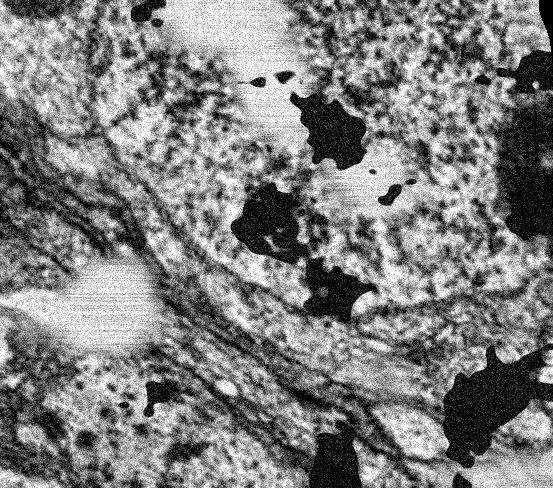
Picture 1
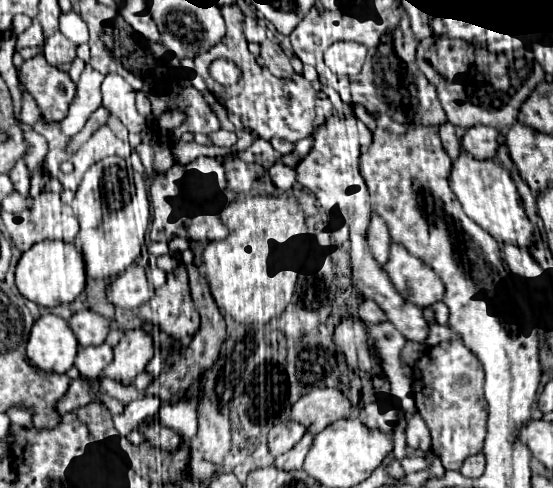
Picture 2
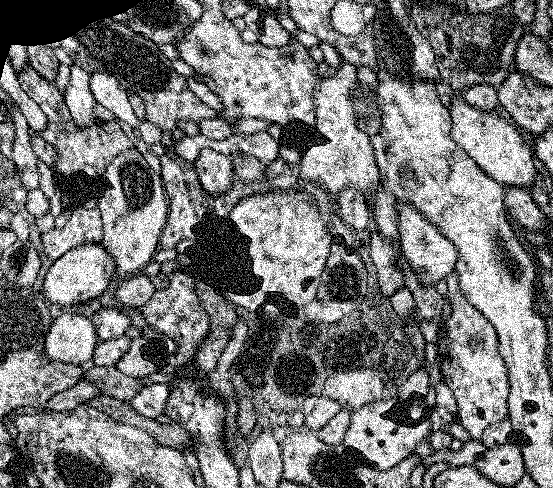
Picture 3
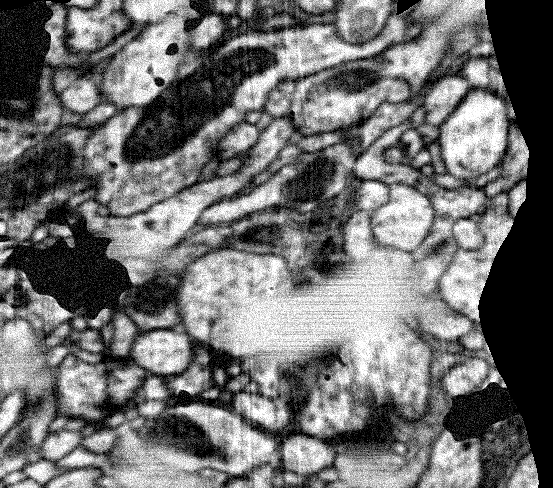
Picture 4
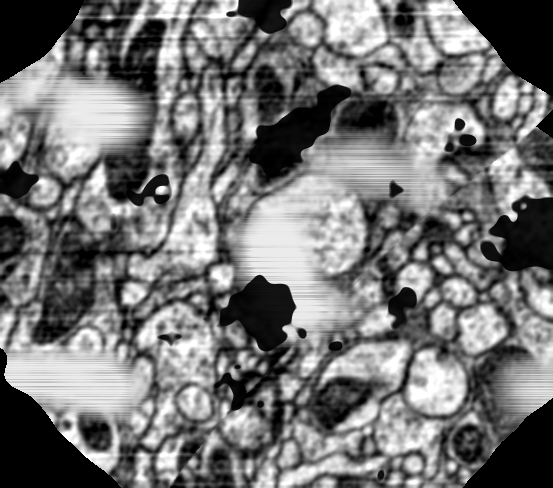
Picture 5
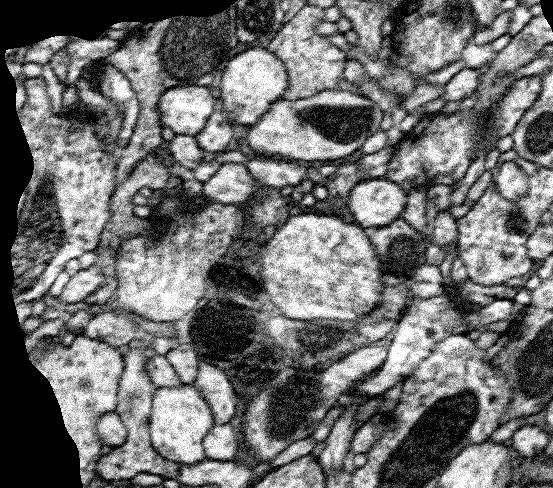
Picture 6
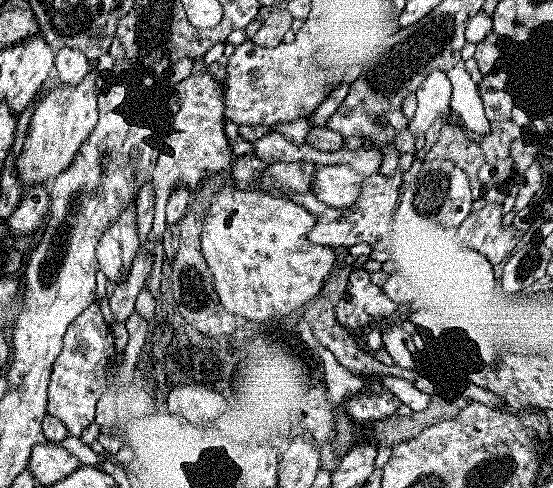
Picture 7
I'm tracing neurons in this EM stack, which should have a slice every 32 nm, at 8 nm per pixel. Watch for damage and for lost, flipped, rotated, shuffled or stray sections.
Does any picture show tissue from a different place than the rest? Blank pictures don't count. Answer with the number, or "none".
1

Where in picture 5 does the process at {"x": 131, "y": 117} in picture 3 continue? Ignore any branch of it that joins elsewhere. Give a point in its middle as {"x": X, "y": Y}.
{"x": 264, "y": 487}

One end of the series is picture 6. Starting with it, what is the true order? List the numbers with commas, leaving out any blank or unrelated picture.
6, 4, 5, 2, 7, 3

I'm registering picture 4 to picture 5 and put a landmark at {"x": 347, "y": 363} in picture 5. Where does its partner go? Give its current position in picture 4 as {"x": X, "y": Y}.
{"x": 207, "y": 415}

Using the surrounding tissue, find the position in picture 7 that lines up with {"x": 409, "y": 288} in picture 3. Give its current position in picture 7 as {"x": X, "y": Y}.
{"x": 137, "y": 293}

